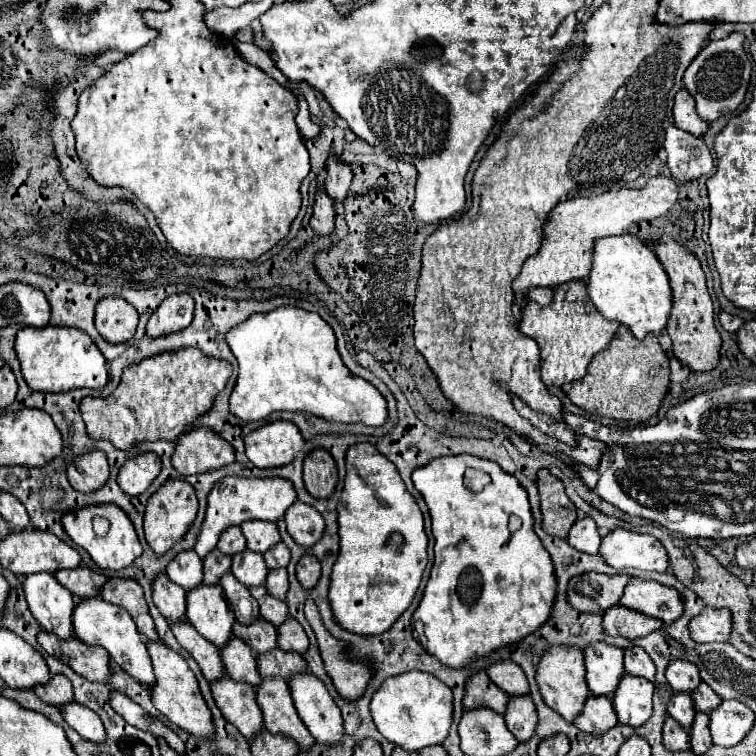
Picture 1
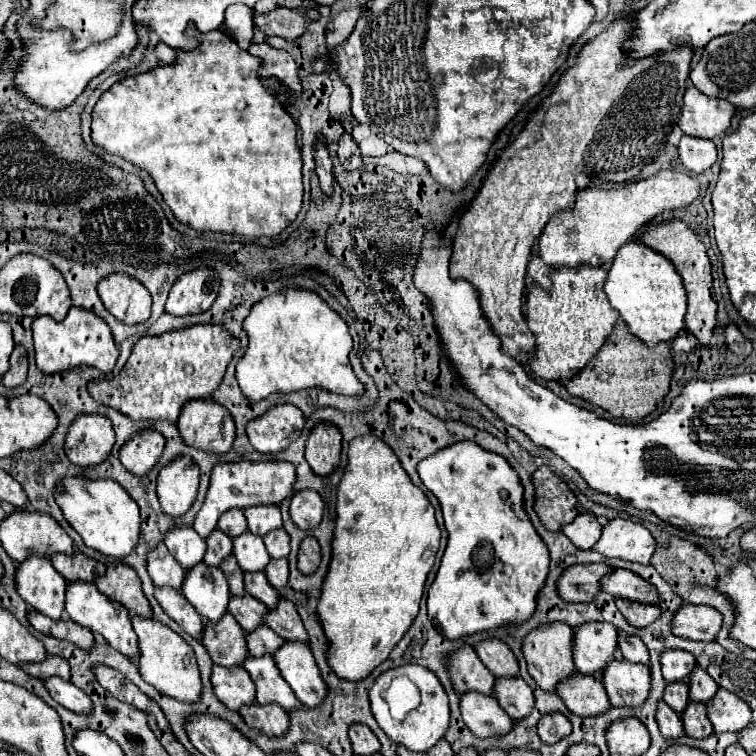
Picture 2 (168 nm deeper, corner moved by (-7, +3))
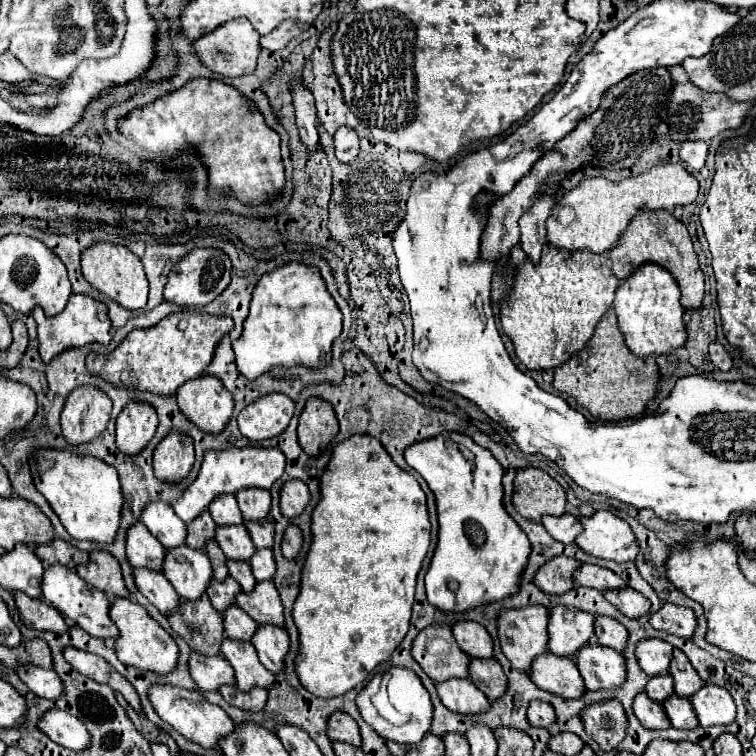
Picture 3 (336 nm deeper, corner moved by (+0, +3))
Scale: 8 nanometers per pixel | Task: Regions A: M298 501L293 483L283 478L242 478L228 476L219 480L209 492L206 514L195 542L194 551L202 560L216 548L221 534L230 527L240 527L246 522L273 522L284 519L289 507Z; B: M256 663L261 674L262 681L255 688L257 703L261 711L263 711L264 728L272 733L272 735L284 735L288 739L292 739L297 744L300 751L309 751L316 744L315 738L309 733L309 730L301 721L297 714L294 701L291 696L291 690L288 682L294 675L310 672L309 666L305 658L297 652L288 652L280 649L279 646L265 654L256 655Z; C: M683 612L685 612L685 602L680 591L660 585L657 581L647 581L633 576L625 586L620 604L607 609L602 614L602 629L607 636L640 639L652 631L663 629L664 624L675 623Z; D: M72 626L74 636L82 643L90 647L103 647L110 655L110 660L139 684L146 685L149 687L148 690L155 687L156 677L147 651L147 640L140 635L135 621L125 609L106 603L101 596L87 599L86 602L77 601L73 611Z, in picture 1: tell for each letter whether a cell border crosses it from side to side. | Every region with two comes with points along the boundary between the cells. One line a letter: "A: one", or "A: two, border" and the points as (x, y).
A: one
B: two, border (262, 678), (276, 676), (287, 682)
C: two, border (619, 604), (658, 618), (664, 623)
D: one

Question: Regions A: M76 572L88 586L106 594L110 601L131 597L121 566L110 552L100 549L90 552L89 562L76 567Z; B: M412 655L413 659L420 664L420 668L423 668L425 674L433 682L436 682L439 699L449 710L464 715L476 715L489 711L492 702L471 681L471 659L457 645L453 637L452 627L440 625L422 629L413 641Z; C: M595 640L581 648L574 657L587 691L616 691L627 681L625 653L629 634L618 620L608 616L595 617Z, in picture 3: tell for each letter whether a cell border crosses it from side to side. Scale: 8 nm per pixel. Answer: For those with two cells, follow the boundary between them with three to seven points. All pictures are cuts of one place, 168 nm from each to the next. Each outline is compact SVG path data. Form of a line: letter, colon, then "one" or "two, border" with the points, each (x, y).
A: one
B: two, border (469, 678), (452, 678), (436, 684)
C: two, border (594, 641), (611, 647), (624, 655)

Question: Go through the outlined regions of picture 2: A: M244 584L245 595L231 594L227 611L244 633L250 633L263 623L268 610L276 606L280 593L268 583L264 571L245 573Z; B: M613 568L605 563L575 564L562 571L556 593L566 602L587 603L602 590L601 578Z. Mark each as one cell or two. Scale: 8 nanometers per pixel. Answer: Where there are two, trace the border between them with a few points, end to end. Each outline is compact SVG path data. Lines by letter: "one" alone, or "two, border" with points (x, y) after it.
A: two, border (246, 593), (253, 595), (268, 609)
B: one

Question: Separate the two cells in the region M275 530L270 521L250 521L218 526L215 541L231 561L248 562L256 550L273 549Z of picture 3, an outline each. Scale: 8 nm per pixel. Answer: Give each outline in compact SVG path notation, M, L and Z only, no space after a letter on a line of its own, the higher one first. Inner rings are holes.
M270 521L244 522L256 550L273 549L275 530Z
M245 523L232 526L218 526L215 541L221 547L223 555L231 561L248 562L256 552L251 535Z

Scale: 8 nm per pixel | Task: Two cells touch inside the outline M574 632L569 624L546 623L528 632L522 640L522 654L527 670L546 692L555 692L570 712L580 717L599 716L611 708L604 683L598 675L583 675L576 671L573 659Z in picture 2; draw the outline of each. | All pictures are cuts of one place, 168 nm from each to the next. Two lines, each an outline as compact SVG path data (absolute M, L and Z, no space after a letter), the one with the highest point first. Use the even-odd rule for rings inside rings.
M546 623L537 626L524 636L521 647L524 661L526 661L530 676L542 690L555 692L557 683L563 679L569 679L577 672L573 659L573 634L573 629L569 624Z
M580 671L557 683L555 693L570 712L580 717L599 716L611 708L604 683L598 675L583 675Z

